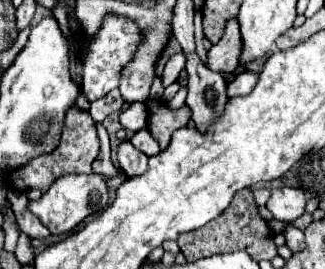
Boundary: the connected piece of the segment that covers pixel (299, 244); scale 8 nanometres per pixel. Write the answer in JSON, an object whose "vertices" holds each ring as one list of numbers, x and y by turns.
{"vertices":[[287,227,283,233,285,233,285,237,287,237,287,247,289,247,293,253,297,253,297,251,301,251,301,249,305,247,305,235,303,235,301,229,297,229,297,227]]}

